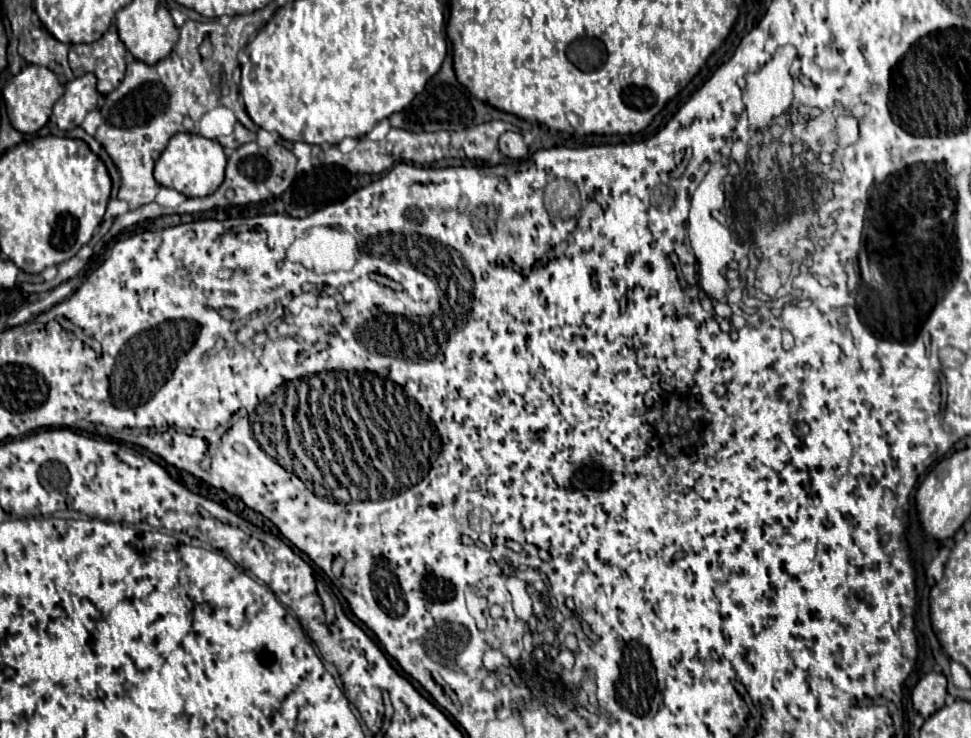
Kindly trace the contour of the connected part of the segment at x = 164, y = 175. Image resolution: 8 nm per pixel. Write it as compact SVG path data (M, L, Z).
M180 132L174 134L156 162L154 178L160 186L174 188L184 196L208 196L218 190L224 182L224 168L226 168L226 154L224 148L216 140L208 140L200 134Z

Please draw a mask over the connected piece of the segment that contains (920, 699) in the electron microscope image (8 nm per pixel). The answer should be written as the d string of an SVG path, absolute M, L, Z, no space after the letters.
M940 672L926 674L912 690L912 706L922 716L928 718L944 706L946 698L946 678Z

